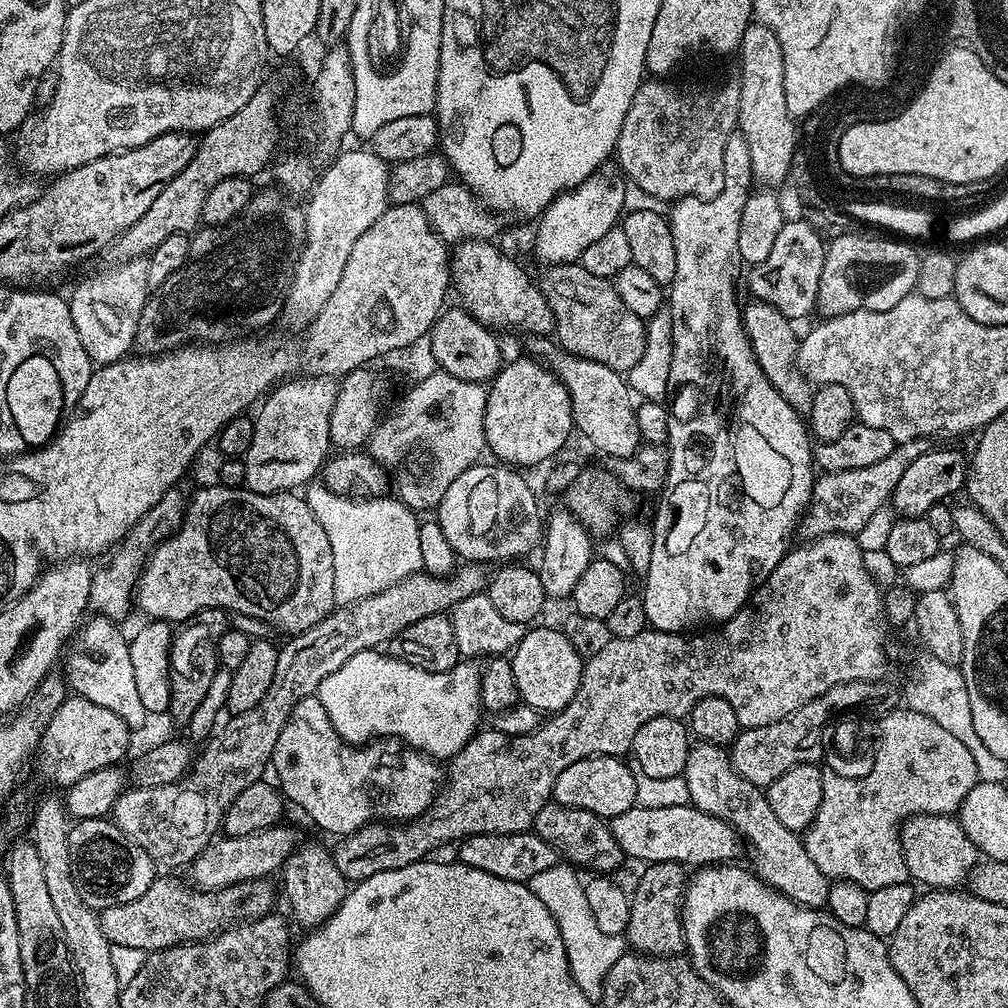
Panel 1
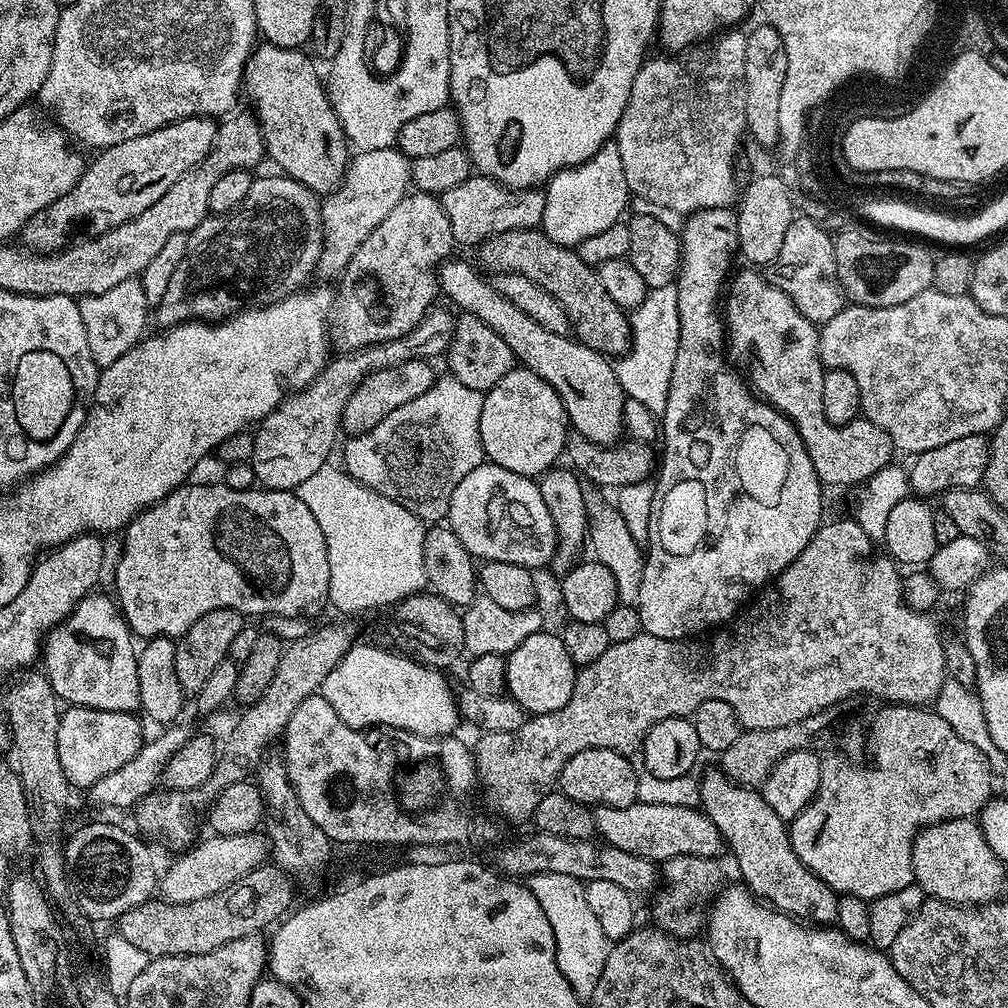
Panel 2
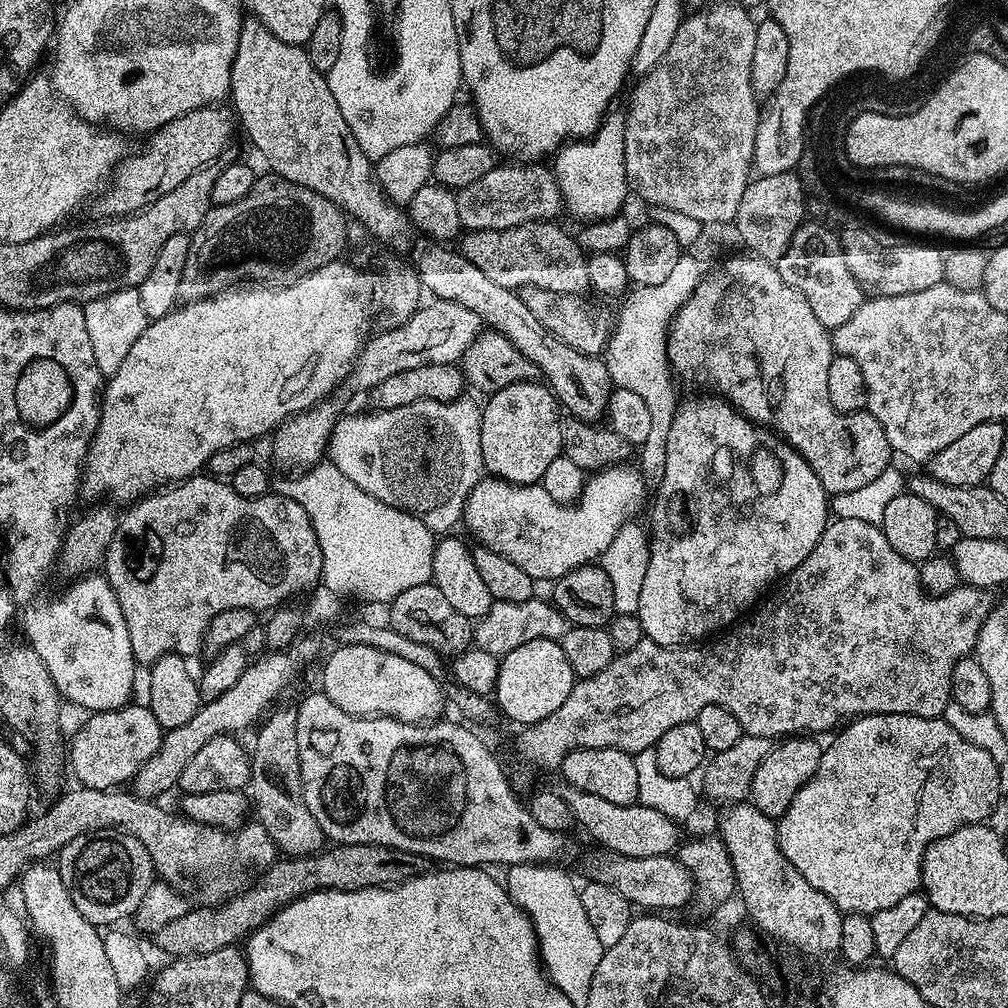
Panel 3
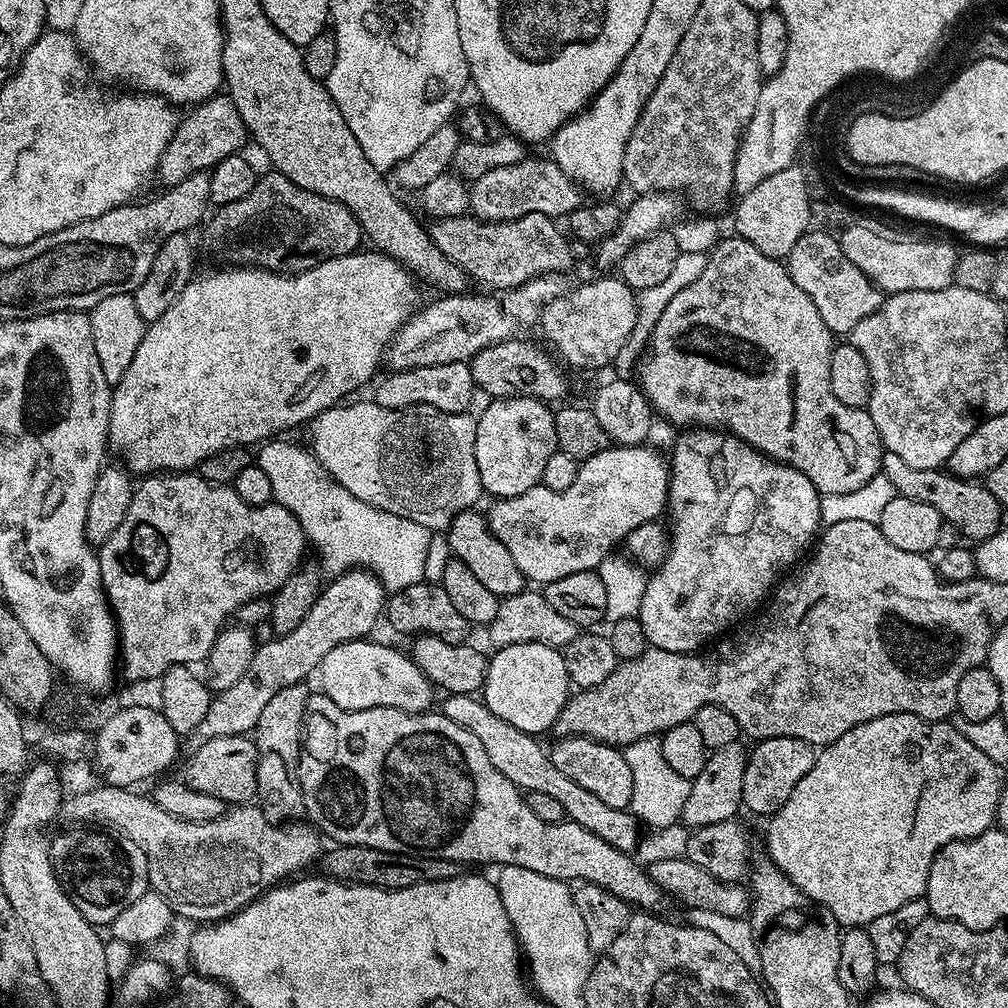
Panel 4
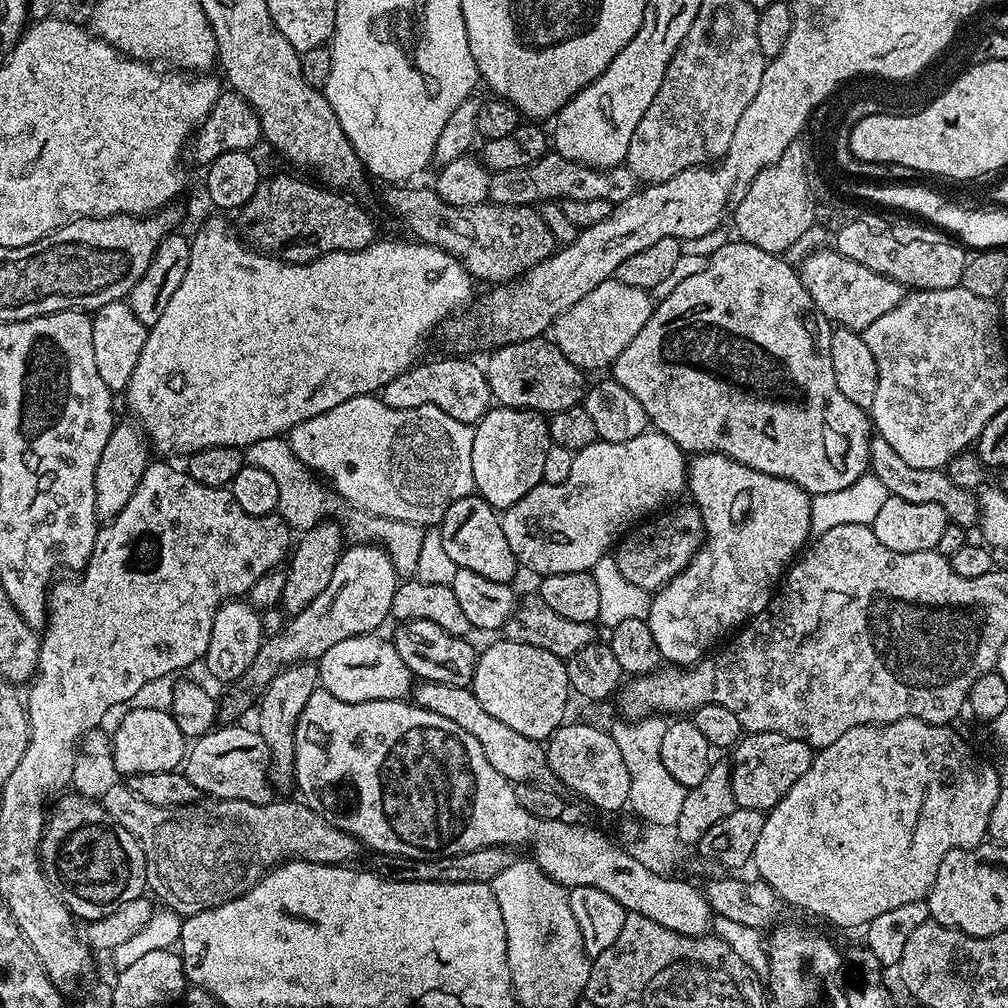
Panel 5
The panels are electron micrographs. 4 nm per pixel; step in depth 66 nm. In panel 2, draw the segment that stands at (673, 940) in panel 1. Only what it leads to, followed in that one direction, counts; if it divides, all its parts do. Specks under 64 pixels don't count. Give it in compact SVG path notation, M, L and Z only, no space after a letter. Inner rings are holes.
M675 856L663 861L662 880L668 885L655 893L656 901L652 904L652 916L656 919L653 920L655 927L677 936L679 940L695 937L696 931L699 928L701 931L705 927L710 897L722 884L720 868L716 863L717 861L710 856Z

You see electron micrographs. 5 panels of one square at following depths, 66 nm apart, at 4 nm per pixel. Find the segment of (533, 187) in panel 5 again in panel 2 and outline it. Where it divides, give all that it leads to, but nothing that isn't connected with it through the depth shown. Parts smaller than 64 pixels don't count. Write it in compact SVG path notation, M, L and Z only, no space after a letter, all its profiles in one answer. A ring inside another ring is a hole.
M473 174L466 182L462 182L462 186L446 190L440 196L440 205L446 210L446 218L450 218L450 230L457 245L479 246L491 236L515 228L536 228L544 213L545 199L545 193L539 187L508 188L488 176Z

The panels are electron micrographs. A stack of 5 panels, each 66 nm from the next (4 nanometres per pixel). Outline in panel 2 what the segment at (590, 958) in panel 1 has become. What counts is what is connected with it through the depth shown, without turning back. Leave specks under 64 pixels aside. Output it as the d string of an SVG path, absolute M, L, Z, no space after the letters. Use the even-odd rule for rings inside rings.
M542 872L527 877L526 887L534 894L534 898L538 898L538 906L542 906L546 922L550 922L556 943L556 964L560 967L560 972L568 980L577 998L585 1002L591 1001L594 986L602 974L602 966L606 966L610 942L606 934L602 934L598 917L590 911L584 884L570 878L570 874Z

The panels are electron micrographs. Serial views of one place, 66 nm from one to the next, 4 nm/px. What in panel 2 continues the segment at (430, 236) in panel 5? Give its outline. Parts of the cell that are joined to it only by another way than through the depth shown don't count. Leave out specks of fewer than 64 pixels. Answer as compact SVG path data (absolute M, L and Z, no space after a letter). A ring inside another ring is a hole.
M515 228L491 236L479 245L478 252L481 260L479 263L485 269L497 268L497 273L500 274L520 272L538 286L542 286L542 290L554 294L554 298L558 298L564 313L568 315L575 339L580 343L598 350L609 358L619 358L629 350L632 341L629 313L610 298L602 286L597 269L582 262L576 248L568 248L565 244L554 242L543 230Z

